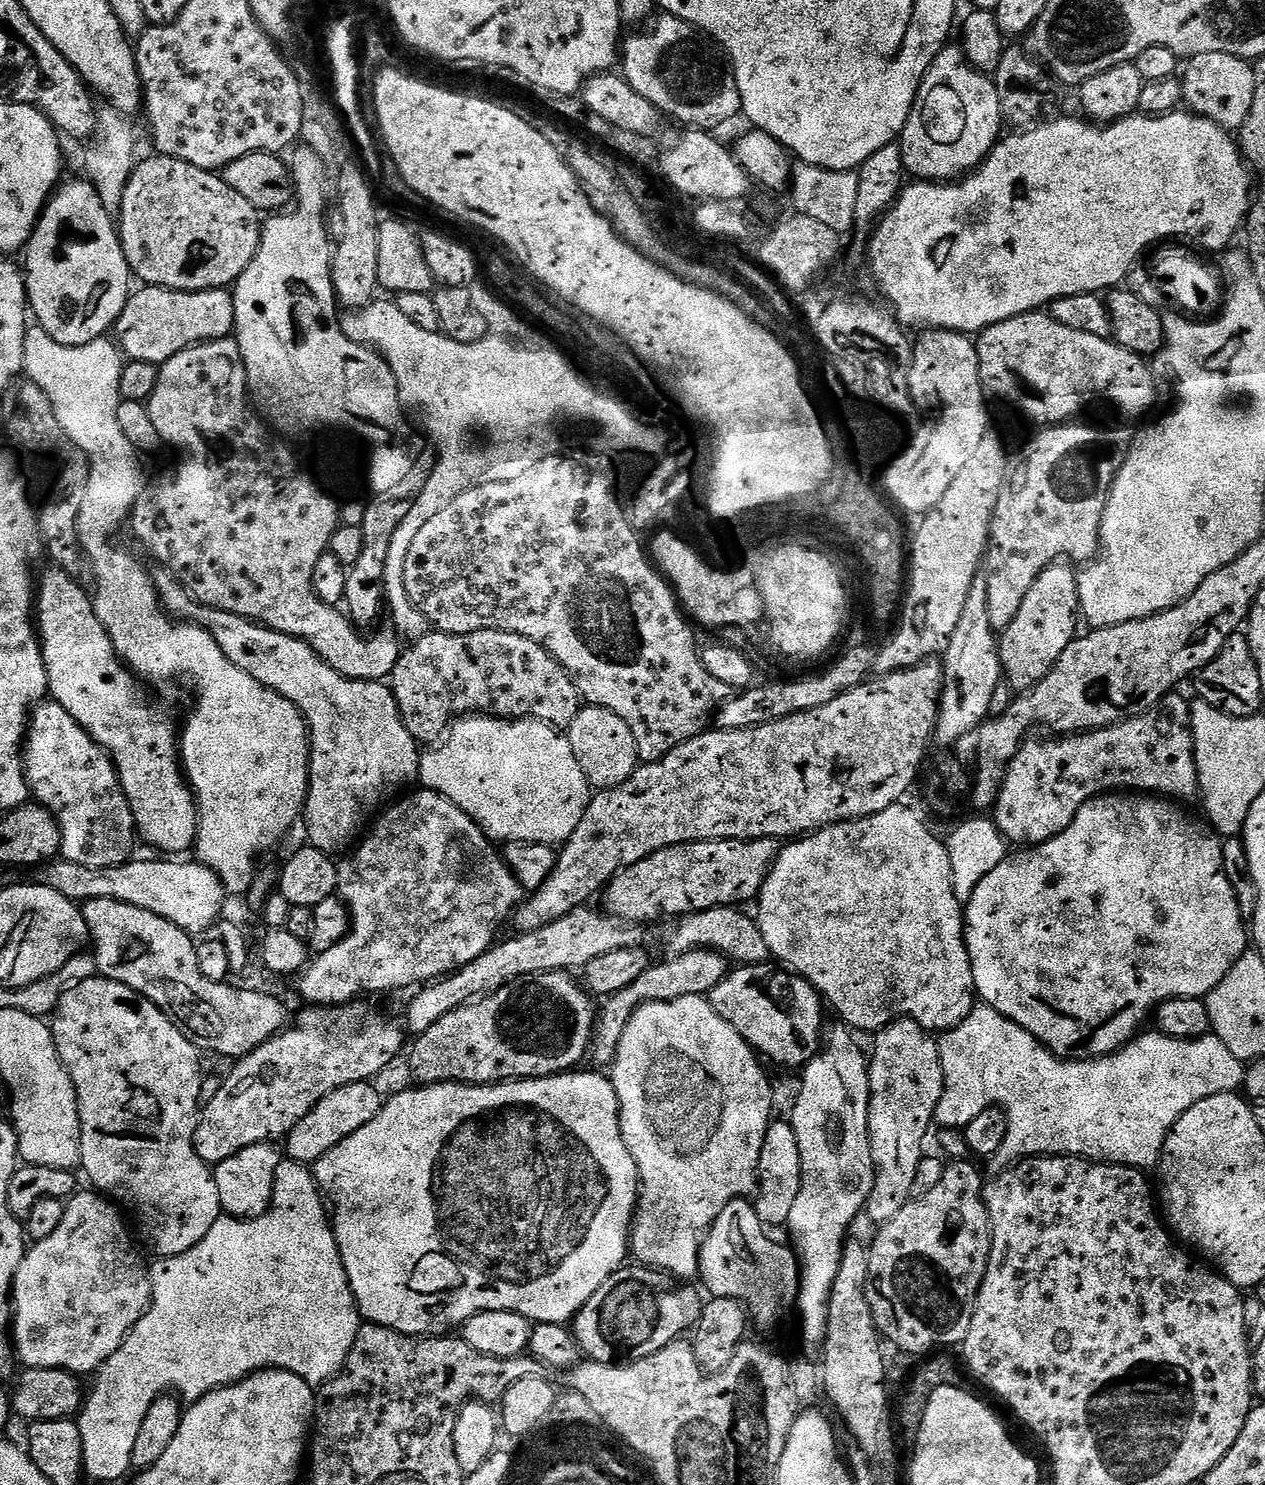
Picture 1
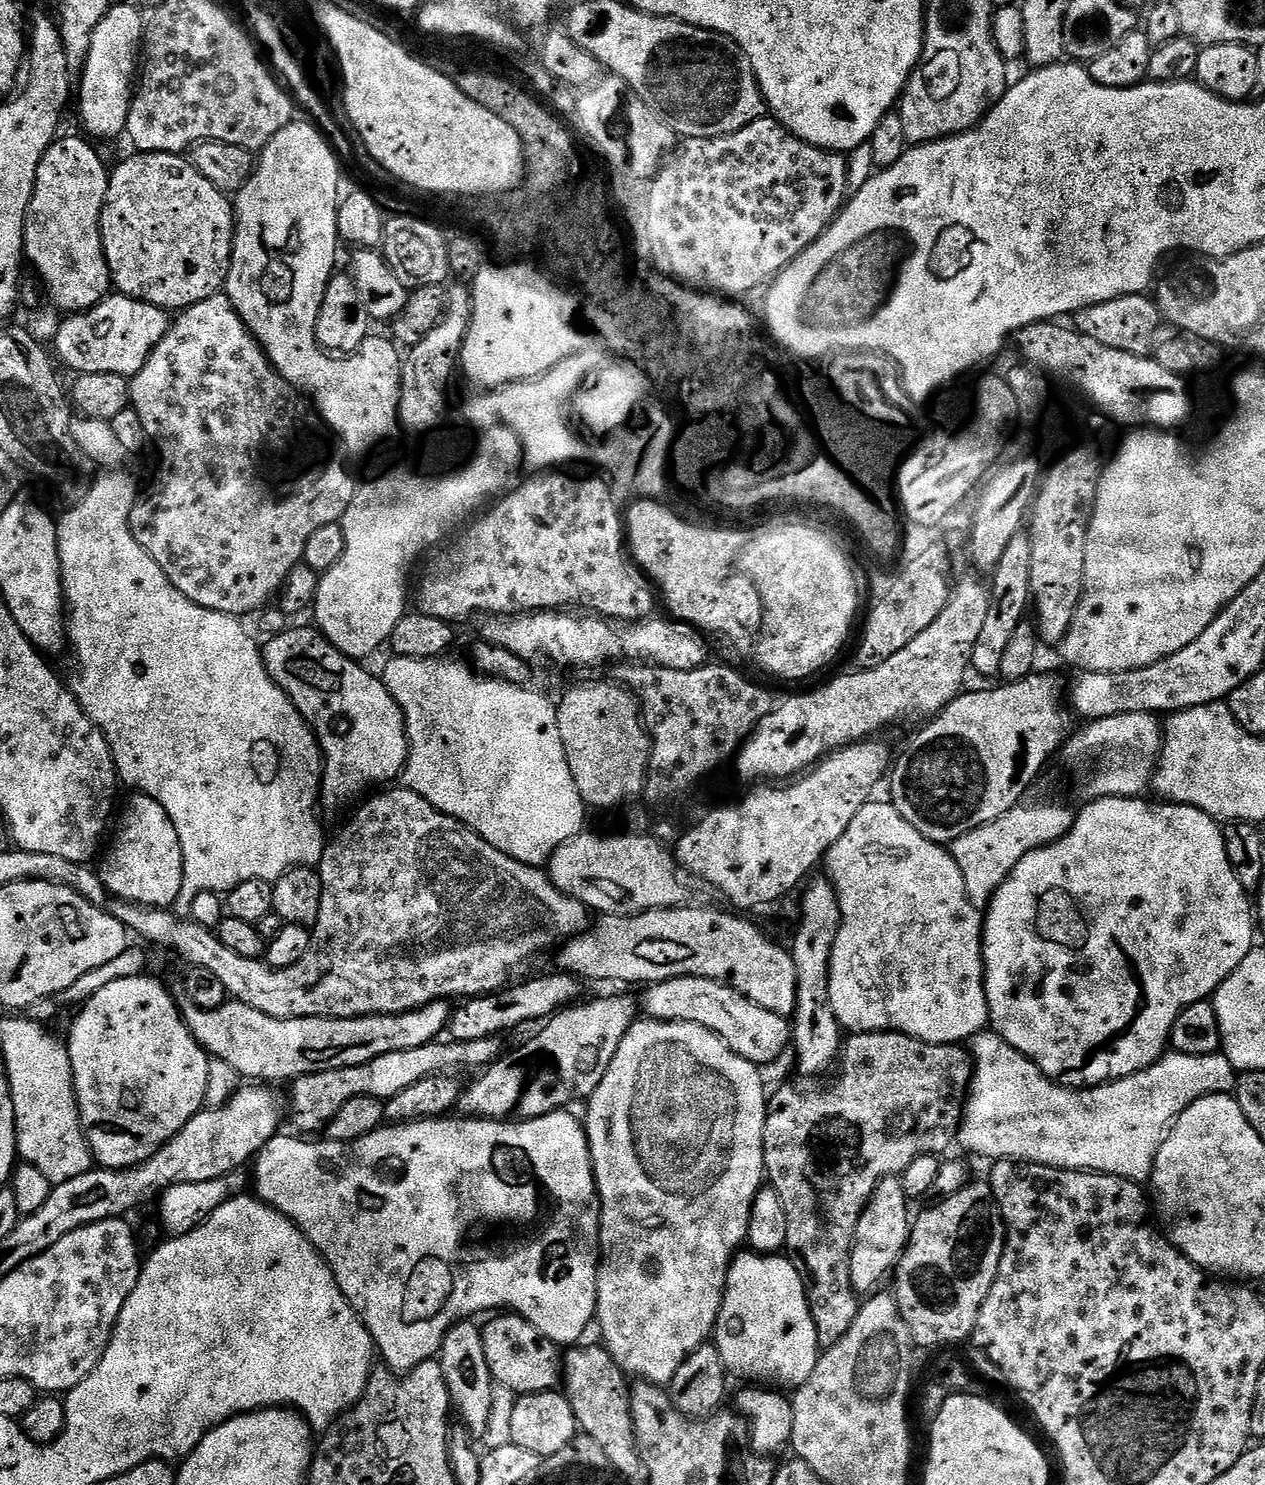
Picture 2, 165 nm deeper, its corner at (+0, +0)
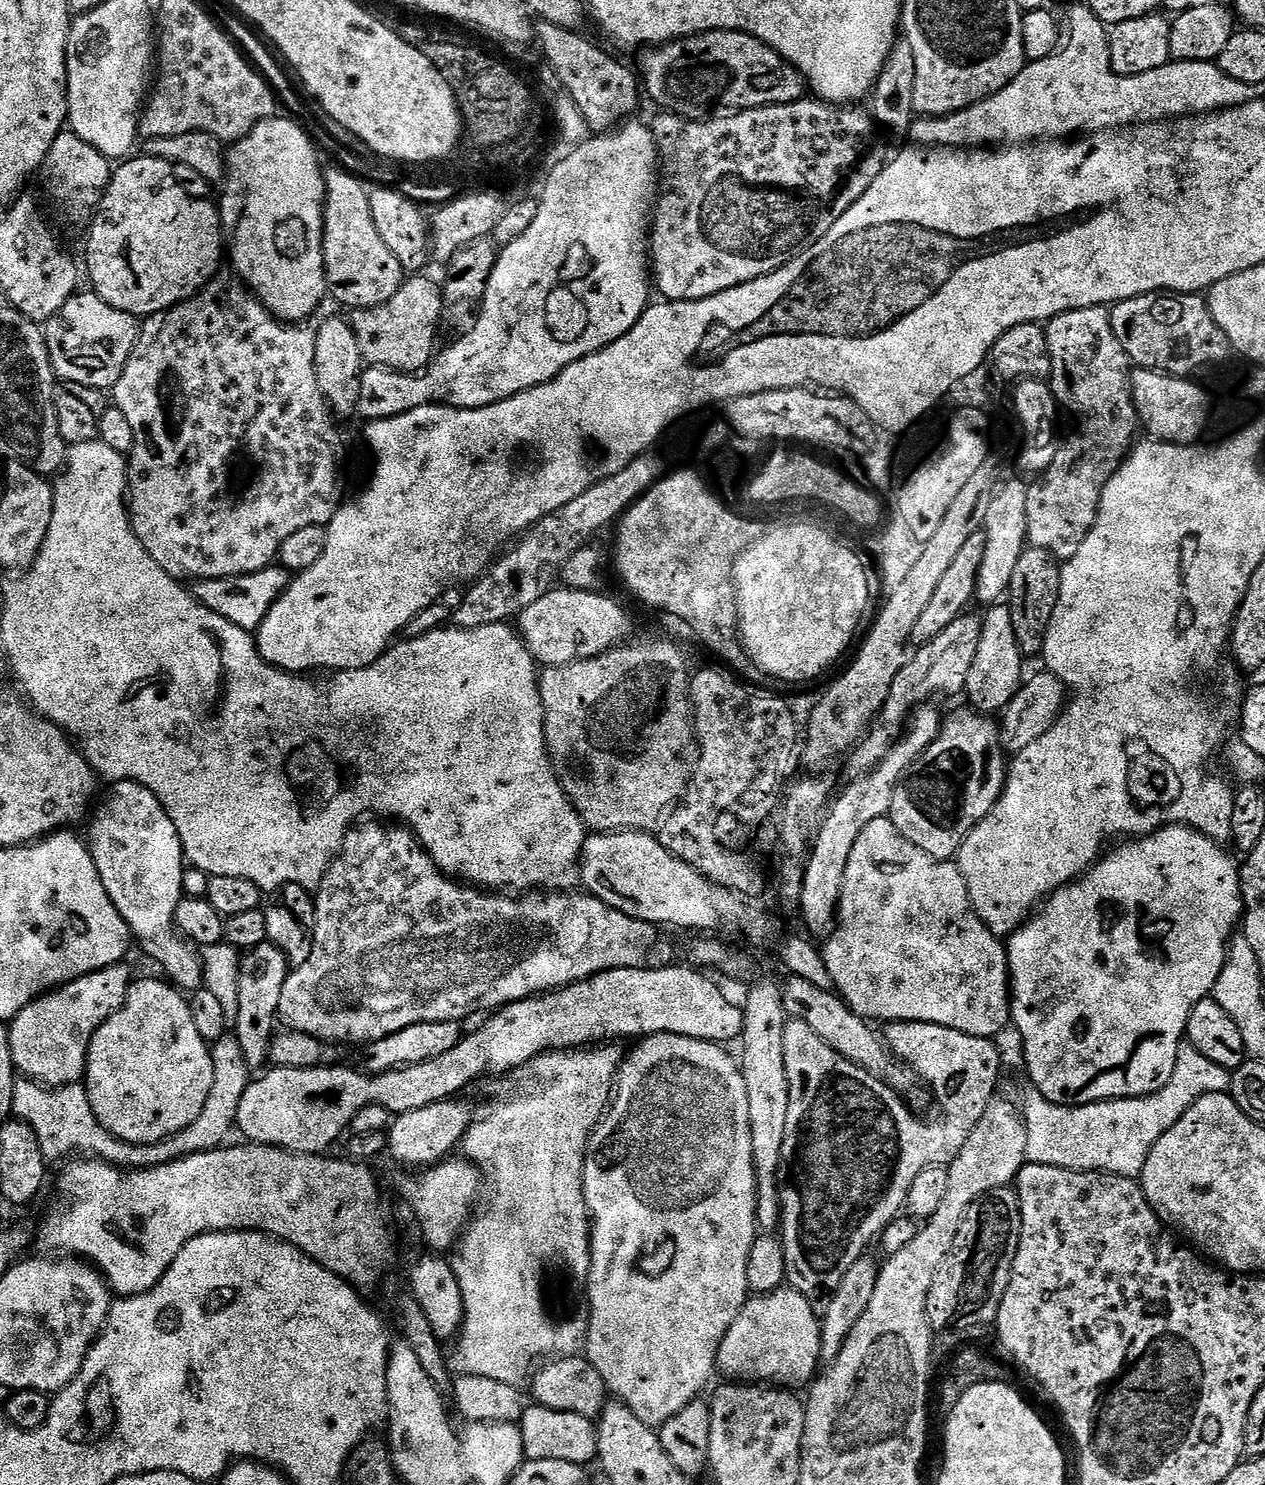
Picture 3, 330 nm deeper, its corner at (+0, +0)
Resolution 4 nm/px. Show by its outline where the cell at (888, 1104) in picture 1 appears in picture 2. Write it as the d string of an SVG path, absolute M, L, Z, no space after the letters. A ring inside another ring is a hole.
M889 1178L876 1187L858 1226L854 1230L854 1242L850 1250L850 1282L858 1294L872 1294L900 1261L912 1233L913 1217L908 1217L910 1196L899 1179Z

